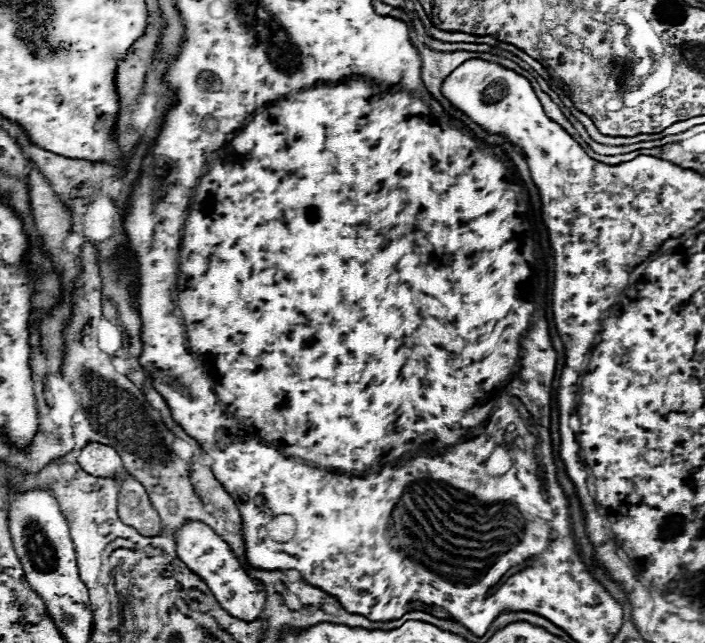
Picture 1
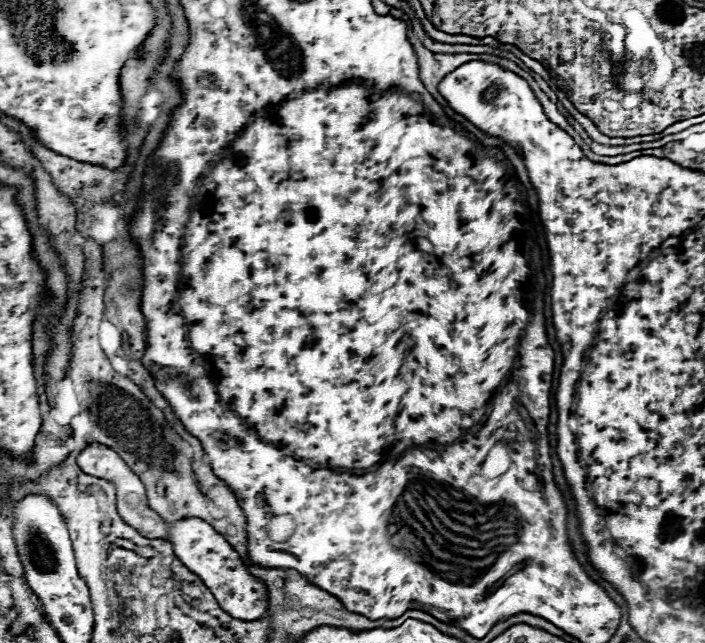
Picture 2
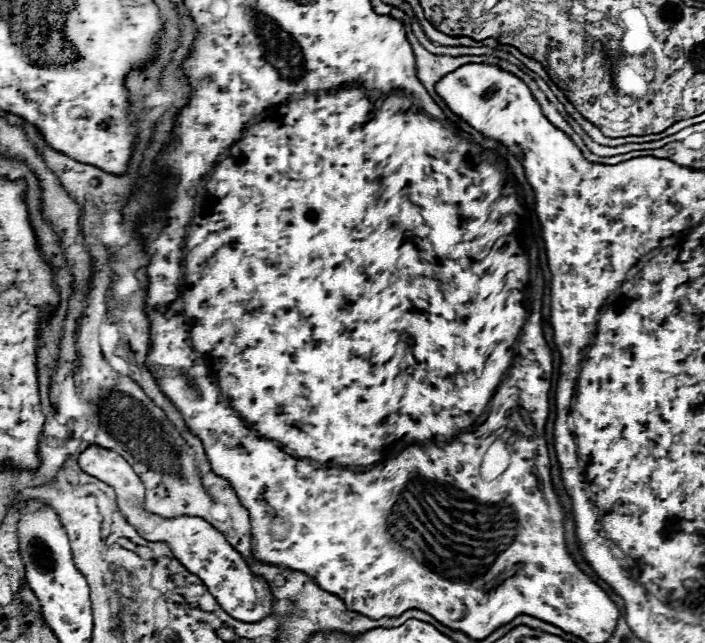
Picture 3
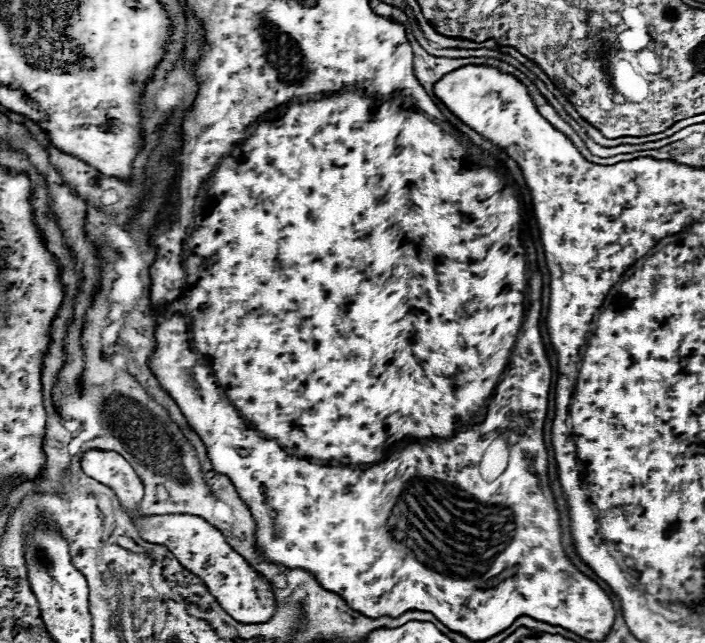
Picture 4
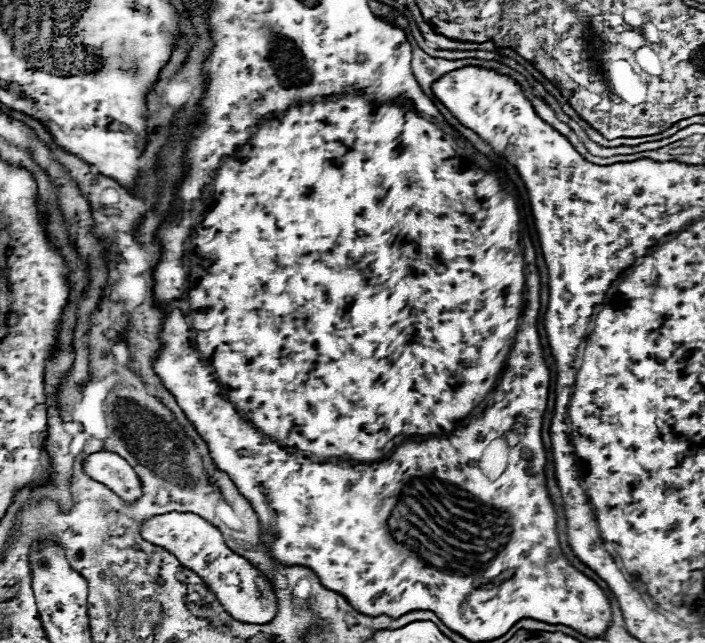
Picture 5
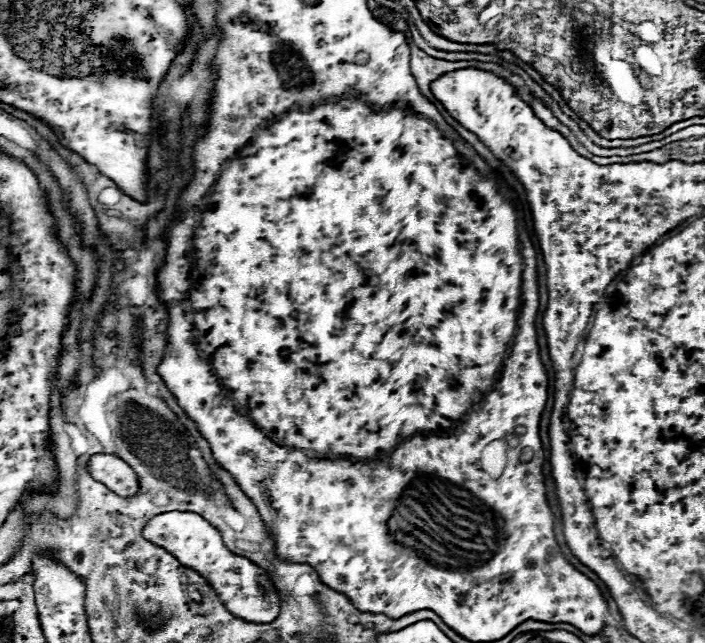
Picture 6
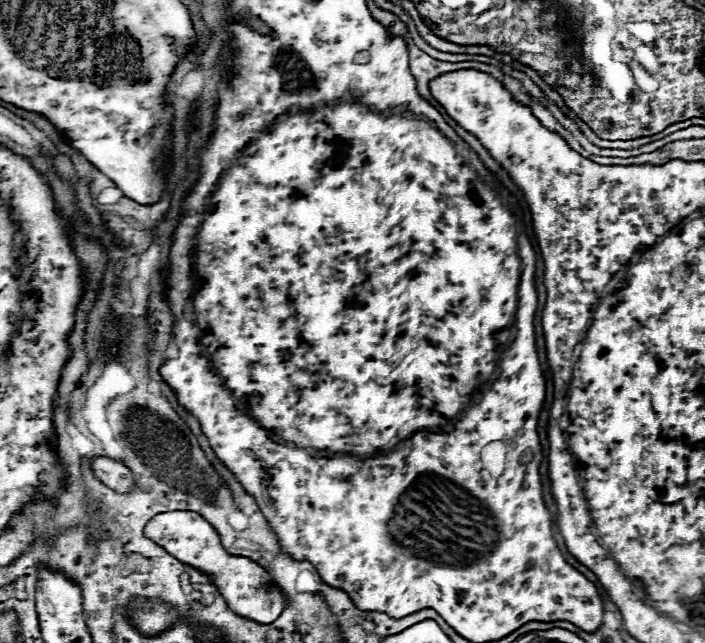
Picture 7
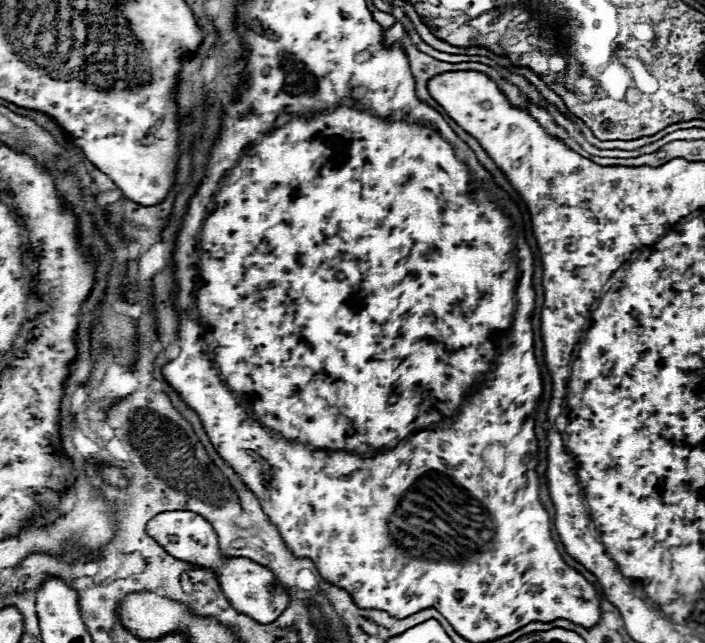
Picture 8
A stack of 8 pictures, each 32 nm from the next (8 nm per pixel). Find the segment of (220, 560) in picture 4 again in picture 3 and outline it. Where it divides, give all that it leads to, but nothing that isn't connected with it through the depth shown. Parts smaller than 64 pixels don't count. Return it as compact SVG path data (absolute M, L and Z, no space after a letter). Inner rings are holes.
M90 446L86 448L80 458L78 458L80 468L96 478L104 478L106 484L116 488L116 496L118 496L118 506L122 516L140 532L140 536L144 536L150 542L166 542L174 556L192 572L196 574L206 588L212 592L212 596L218 600L218 604L236 620L264 620L266 616L272 614L272 594L270 594L270 586L260 578L254 576L248 568L248 564L242 560L242 556L226 542L224 534L220 534L214 526L210 526L206 520L196 518L196 516L180 516L180 518L162 518L162 516L154 516L150 512L144 510L144 484L140 482L140 478L134 474L134 470L130 468L130 464L126 464L126 460L106 448L100 446Z

